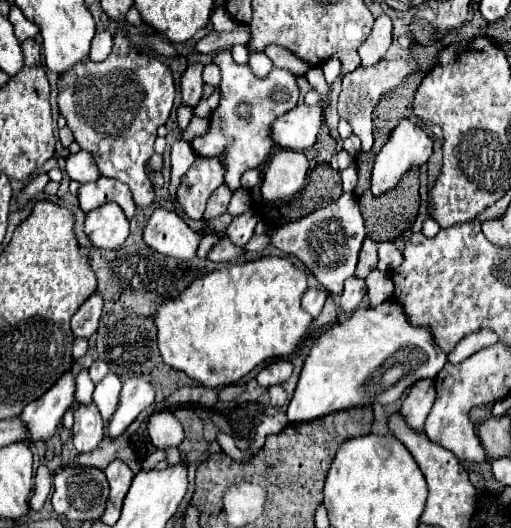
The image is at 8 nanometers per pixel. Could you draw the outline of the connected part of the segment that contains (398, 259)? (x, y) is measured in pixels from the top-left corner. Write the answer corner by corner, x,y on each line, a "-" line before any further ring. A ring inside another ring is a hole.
383,242
378,247
377,269
390,273
398,268
403,262
401,251
397,249
393,242

